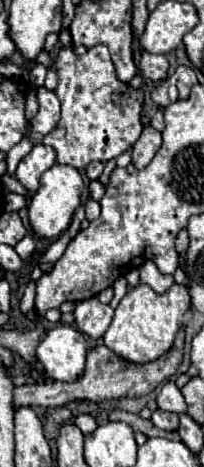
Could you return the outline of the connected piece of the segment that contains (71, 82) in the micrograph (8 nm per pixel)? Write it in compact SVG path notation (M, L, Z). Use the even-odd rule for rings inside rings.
M104 44L90 48L84 54L74 54L72 48L62 48L54 60L58 72L56 96L62 102L62 120L66 128L60 140L42 140L56 150L60 164L70 164L74 168L86 168L90 162L108 162L130 148L142 132L142 106L144 90L132 88L118 80L110 52Z

